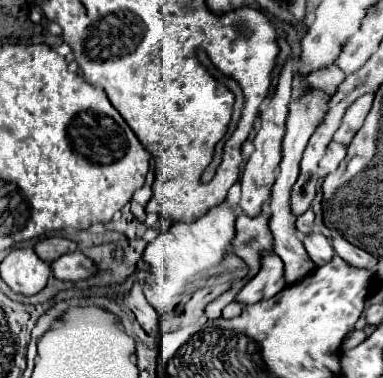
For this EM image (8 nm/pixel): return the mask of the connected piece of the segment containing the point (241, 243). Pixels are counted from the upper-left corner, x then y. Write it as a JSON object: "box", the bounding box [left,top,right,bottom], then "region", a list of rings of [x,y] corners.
{"box":[233,213,273,253],"region":[[[245,213],[237,215],[237,235],[233,241],[235,253],[259,253],[273,247],[273,235],[269,231],[269,213],[261,213],[251,219]]]}

